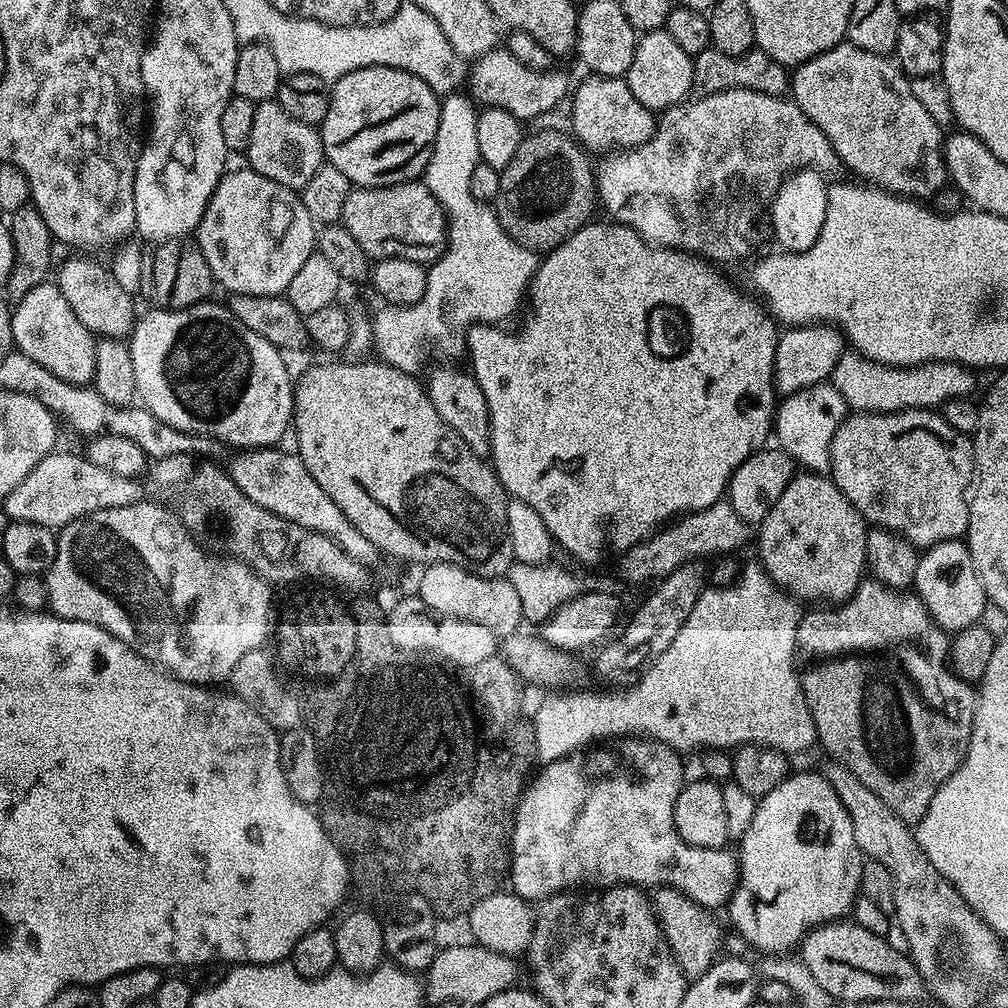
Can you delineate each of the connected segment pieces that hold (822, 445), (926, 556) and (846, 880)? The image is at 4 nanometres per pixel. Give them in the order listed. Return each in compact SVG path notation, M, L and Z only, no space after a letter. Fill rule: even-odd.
M830 382L798 390L779 401L774 417L775 443L801 469L817 474L827 473L832 463L832 439L849 412L849 406L842 394L838 394L838 390Z
M963 539L938 542L933 548L920 552L914 592L932 613L936 625L949 634L981 623L985 619L984 607L990 604L974 566L974 558L970 558L970 550Z
M819 771L816 772L800 772L797 774L789 774L778 786L774 786L774 790L770 790L770 794L759 797L756 809L754 810L754 822L750 822L750 830L746 830L746 834L738 842L738 859L740 861L740 885L737 886L736 892L732 896L732 900L726 906L726 913L732 919L734 927L740 931L740 936L748 944L753 944L757 948L757 953L783 953L785 950L792 950L799 945L804 939L804 933L810 928L816 927L818 924L825 922L836 922L841 918L847 917L852 910L852 904L857 896L861 895L860 879L862 878L862 866L865 857L860 851L858 842L854 842L854 826L850 814L846 810L846 806L842 806L842 802L838 798L838 794L830 786L830 782Z

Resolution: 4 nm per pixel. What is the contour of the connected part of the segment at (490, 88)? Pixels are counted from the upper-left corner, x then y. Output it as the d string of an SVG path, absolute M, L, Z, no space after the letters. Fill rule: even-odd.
M497 46L484 56L476 57L466 76L466 88L469 88L467 91L477 105L501 108L514 114L516 120L527 122L554 111L563 100L565 103L570 92L568 76L564 72L556 71L528 68L522 62L518 62L518 58L514 58L514 54L510 54L507 47Z

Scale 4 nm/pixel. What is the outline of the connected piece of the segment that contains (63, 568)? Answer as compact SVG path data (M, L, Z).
M141 502L134 506L98 510L59 529L56 538L56 557L44 576L44 585L48 591L48 608L51 615L96 624L102 630L114 634L114 638L126 642L126 646L134 649L139 656L145 656L153 664L167 670L176 679L185 680L188 684L216 686L219 685L216 684L219 680L227 681L231 677L234 666L238 666L237 657L241 656L241 653L247 652L248 648L261 642L260 638L264 636L265 629L264 617L274 595L269 583L261 579L260 575L251 568L240 568L242 563L238 559L223 558L205 551L184 528L183 522L175 511L167 512L160 504Z

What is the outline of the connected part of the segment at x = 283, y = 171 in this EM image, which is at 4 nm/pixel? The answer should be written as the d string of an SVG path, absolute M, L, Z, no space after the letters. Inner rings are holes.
M275 99L262 100L256 104L246 159L247 167L262 174L262 178L270 178L270 182L278 182L283 188L293 190L302 190L306 182L314 178L314 170L325 163L319 131L311 124L298 122L298 118L290 118L290 114L286 114L286 110L282 110Z

